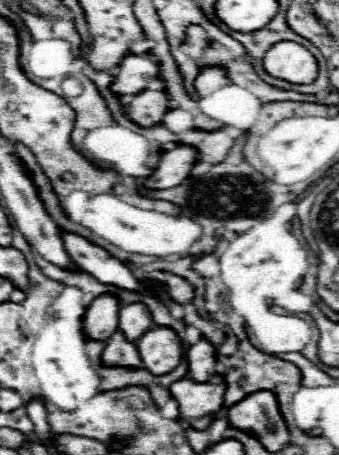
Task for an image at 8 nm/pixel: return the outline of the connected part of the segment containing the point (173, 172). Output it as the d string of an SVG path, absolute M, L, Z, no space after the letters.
M177 145L175 149L161 153L157 169L151 177L145 179L145 187L167 189L183 183L191 175L191 169L195 167L197 159L199 153L191 145Z

